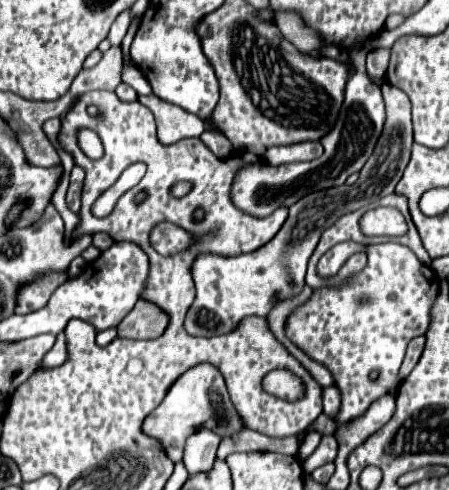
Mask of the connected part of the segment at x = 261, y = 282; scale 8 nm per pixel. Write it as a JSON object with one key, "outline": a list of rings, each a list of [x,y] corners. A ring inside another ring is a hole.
{"outline":[[[382,83],[382,95],[386,103],[386,125],[390,133],[400,133],[404,139],[380,139],[372,157],[360,171],[358,181],[350,185],[332,187],[326,191],[316,191],[302,197],[288,209],[288,219],[282,229],[264,247],[240,255],[240,257],[220,257],[220,255],[198,255],[192,267],[192,277],[196,283],[196,299],[186,315],[186,329],[192,335],[216,337],[232,333],[244,317],[258,315],[268,317],[274,303],[290,299],[304,289],[306,263],[318,245],[324,229],[328,229],[340,215],[370,205],[384,195],[392,193],[400,181],[412,147],[412,121],[410,121],[410,99],[398,87]]]}

